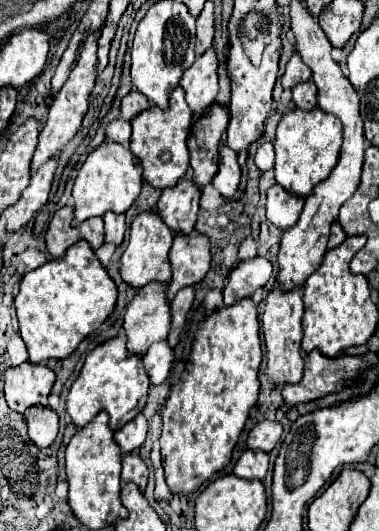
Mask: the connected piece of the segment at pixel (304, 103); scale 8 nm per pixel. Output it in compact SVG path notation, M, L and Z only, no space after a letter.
M313 81L299 83L293 89L293 103L299 109L313 109L313 107L317 107L317 87L315 87L315 83Z

